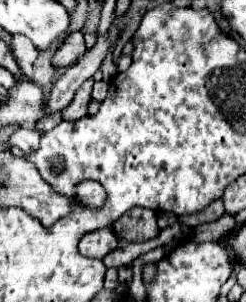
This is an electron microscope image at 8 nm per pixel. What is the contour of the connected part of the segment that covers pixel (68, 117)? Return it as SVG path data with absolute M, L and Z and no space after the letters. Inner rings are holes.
M88 79L76 93L74 101L70 103L70 107L66 107L66 111L62 111L62 119L64 121L76 121L76 119L82 119L86 117L86 111L88 111L88 103L90 103L90 93L92 93L92 85L94 85L94 79Z

